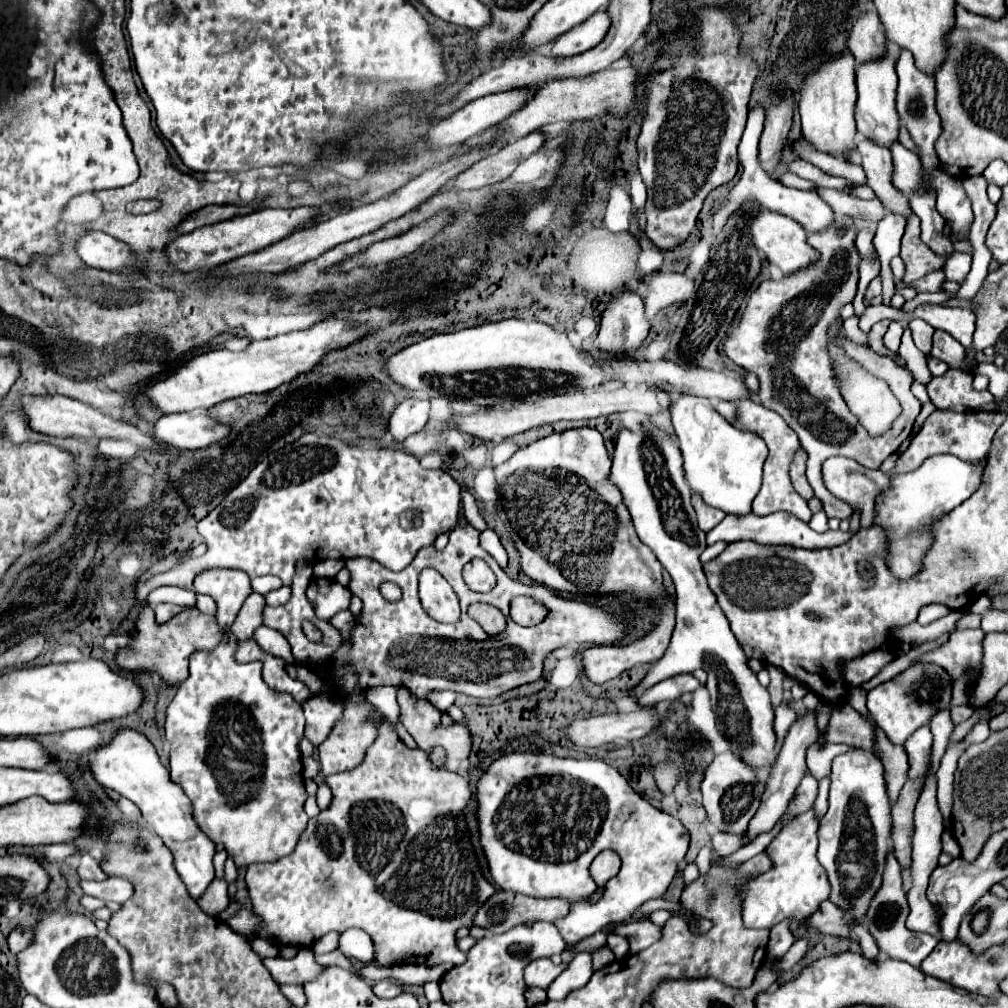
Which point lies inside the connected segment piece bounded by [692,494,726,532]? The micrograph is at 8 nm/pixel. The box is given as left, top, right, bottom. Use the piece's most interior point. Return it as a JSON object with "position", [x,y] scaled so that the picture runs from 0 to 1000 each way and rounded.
{"position":[702,513]}

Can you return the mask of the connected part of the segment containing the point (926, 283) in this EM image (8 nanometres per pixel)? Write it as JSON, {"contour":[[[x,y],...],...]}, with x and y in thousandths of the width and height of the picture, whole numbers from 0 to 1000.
{"contour":[[[936,268],[929,270],[923,270],[916,276],[909,280],[903,281],[902,283],[913,290],[932,290],[934,289],[935,282],[938,278]]]}

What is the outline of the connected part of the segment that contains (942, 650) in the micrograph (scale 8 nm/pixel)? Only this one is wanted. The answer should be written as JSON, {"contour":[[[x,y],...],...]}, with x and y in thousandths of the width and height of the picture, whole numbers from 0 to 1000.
{"contour":[[[962,623],[960,625],[946,625],[942,629],[942,635],[937,641],[917,649],[911,655],[929,657],[931,661],[937,661],[940,665],[940,669],[944,669],[944,673],[948,675],[952,653],[972,653],[974,633],[976,633],[976,627],[972,623],[968,623],[968,625],[962,625]]]}

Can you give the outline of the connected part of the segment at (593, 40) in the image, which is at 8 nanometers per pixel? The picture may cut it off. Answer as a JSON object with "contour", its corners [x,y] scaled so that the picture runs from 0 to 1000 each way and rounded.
{"contour":[[[595,10],[575,26],[569,26],[562,34],[558,34],[548,48],[548,56],[577,54],[583,48],[591,46],[599,38],[603,28],[605,28],[605,16],[601,14],[601,10]]]}

